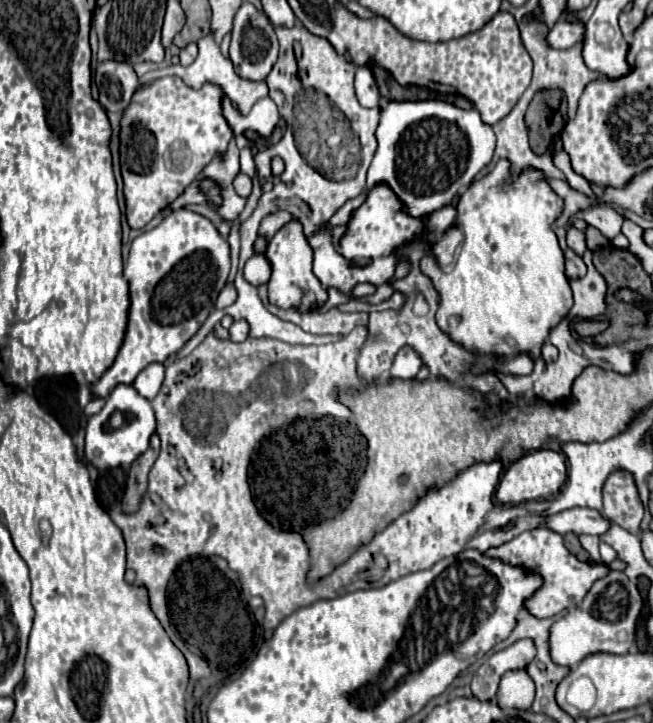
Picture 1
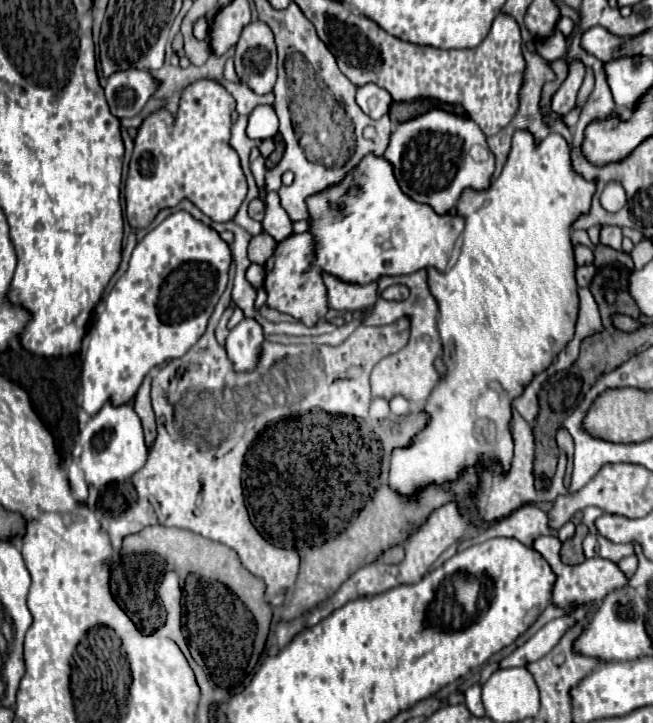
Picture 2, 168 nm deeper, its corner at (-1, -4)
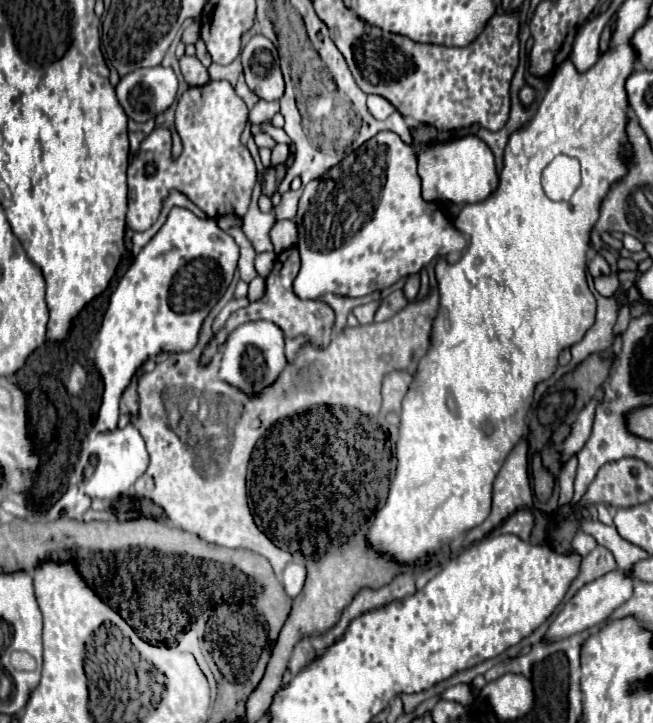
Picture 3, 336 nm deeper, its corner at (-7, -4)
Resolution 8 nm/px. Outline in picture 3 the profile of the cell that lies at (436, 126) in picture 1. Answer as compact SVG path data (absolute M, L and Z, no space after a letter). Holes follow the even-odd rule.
M464 136L418 150L418 174L422 178L424 200L450 200L456 204L480 202L486 200L498 184L494 156L478 136Z

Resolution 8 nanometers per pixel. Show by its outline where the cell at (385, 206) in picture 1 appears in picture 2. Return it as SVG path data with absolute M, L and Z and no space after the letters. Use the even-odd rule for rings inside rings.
M368 154L352 172L348 172L348 176L340 184L310 196L306 202L310 208L310 224L312 224L310 232L314 236L316 246L316 256L312 264L320 272L328 272L352 284L368 284L378 280L380 276L412 274L428 266L444 272L452 248L456 244L456 238L462 234L466 222L458 214L440 216L430 206L410 200L400 190L390 162L386 162L384 158L376 158L374 154Z

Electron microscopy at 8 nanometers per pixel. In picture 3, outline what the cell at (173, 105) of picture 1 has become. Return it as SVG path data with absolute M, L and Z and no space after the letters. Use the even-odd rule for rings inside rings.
M212 80L206 86L188 88L180 96L180 102L178 102L178 128L180 128L178 134L184 142L184 152L180 154L180 158L172 160L170 132L166 128L156 128L140 144L134 160L128 166L128 214L126 214L128 228L132 228L134 232L148 230L158 220L158 214L162 210L162 202L172 188L182 192L188 200L192 200L210 218L222 218L230 212L244 216L244 212L248 210L248 204L250 204L252 188L256 184L254 160L252 160L248 148L242 146L242 142L240 142L240 136L244 132L246 122L248 122L248 108L246 108L244 100L234 92L230 82Z

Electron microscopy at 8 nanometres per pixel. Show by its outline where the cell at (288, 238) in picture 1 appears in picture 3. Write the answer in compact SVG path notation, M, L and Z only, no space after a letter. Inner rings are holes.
M288 248L284 250L282 254L278 254L276 258L276 264L272 268L272 272L268 274L266 278L266 292L260 300L256 302L250 302L246 308L240 308L236 312L230 314L230 318L226 320L224 328L220 328L218 334L212 336L212 340L206 344L202 356L200 356L200 364L210 364L214 354L222 348L226 336L240 324L244 322L250 322L250 320L270 320L274 324L278 324L284 334L288 338L296 338L296 336L306 336L308 342L314 346L314 348L326 348L330 344L330 334L332 334L332 326L334 326L334 312L328 304L320 302L320 300L300 300L294 292L292 292L292 282L296 278L300 270L300 256L298 256L298 250L296 248Z

